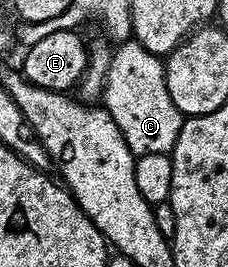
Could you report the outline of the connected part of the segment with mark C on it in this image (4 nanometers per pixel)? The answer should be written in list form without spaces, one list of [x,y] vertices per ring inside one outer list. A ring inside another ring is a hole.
[[[133,38],[116,46],[111,53],[102,104],[118,124],[124,140],[136,156],[170,153],[186,119],[168,93],[163,59],[148,52]]]

